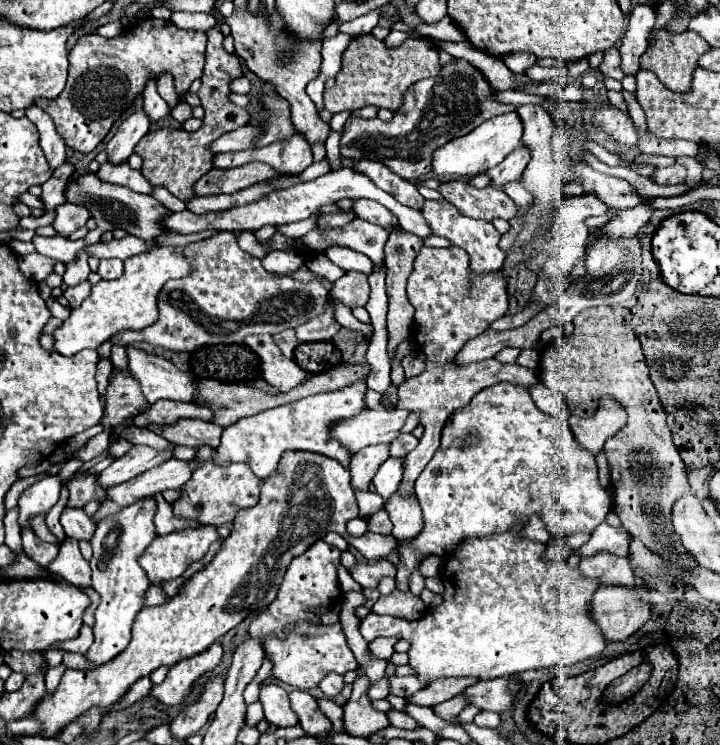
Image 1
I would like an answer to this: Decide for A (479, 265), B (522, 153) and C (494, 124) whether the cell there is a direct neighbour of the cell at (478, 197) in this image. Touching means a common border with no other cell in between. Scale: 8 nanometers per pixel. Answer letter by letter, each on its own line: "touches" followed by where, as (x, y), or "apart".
A: touches (464, 212)
B: touches (497, 188)
C: touches (455, 179)

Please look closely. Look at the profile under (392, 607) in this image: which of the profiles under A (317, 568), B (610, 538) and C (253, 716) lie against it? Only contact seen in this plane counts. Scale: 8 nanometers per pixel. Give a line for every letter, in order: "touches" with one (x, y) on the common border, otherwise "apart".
A: apart
B: apart
C: apart

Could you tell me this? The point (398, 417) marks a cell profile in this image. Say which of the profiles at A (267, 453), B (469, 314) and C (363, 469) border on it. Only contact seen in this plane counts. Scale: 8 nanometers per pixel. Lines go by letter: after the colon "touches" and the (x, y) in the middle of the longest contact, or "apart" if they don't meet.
A: touches (337, 440)
B: touches (409, 412)
C: touches (370, 445)

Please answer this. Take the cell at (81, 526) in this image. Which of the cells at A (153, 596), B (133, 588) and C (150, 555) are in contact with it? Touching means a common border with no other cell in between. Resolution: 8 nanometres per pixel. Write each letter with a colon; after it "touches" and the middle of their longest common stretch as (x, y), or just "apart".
A: apart
B: touches (93, 532)
C: apart

